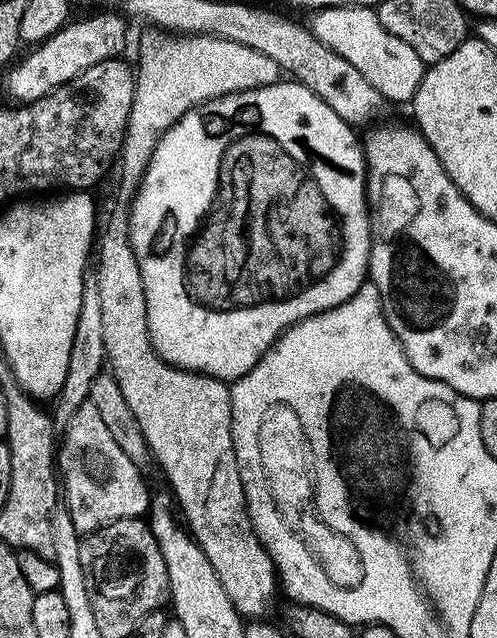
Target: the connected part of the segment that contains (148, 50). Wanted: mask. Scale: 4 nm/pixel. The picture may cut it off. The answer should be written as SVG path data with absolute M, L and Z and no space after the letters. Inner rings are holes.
M159 34L163 35L145 36L143 44L139 47L139 71L137 67L135 96L133 105L129 109L127 132L123 135L123 143L119 147L117 160L113 165L115 180L111 183L111 193L107 200L101 203L101 230L97 235L97 259L99 255L97 274L101 289L105 353L121 394L129 404L129 409L133 409L133 417L137 417L137 425L141 425L141 433L147 442L150 458L154 462L155 459L159 462L159 467L163 470L168 485L171 486L170 494L191 535L197 541L197 545L201 545L205 557L209 557L209 565L217 569L217 577L221 577L221 585L225 593L229 593L229 601L233 601L237 613L242 615L244 620L255 621L266 616L263 614L270 609L271 602L275 599L277 572L271 554L260 543L251 515L247 511L247 498L245 489L241 485L241 473L237 469L237 457L231 432L231 389L222 379L171 366L153 349L147 332L145 289L141 281L141 269L133 253L129 217L131 201L139 189L139 182L143 179L143 173L149 163L149 157L153 155L153 149L161 141L163 134L182 115L202 103L209 102L210 99L220 99L233 93L278 83L281 72L273 57L265 57L265 53L257 53L257 49L249 49L249 45L222 39L220 35Z

